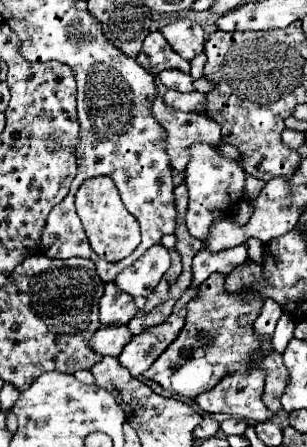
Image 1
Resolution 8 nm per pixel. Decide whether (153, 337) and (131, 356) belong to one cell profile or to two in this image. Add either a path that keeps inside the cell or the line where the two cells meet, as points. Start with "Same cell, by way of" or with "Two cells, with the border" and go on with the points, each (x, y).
Same cell, by way of (141, 347)

